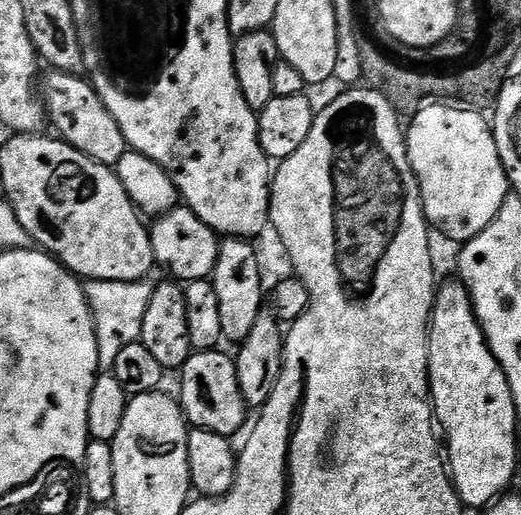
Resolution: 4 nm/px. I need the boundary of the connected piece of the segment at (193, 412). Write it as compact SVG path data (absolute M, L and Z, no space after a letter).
M219 349L193 352L188 363L179 371L180 394L178 401L185 419L197 430L209 430L231 439L244 426L244 417L250 414L238 388L238 372L233 355L220 354Z

